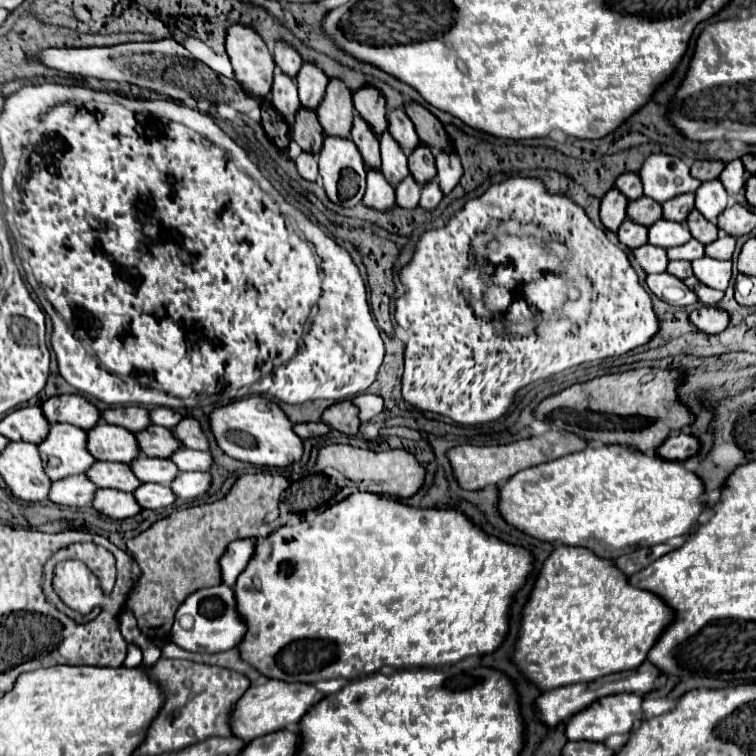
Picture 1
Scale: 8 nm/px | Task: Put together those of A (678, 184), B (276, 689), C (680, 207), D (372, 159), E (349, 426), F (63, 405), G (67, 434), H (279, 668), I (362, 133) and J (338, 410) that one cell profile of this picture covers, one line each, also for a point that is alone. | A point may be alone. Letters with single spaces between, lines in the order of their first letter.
A
B
C
D I
E J
F
G
H

